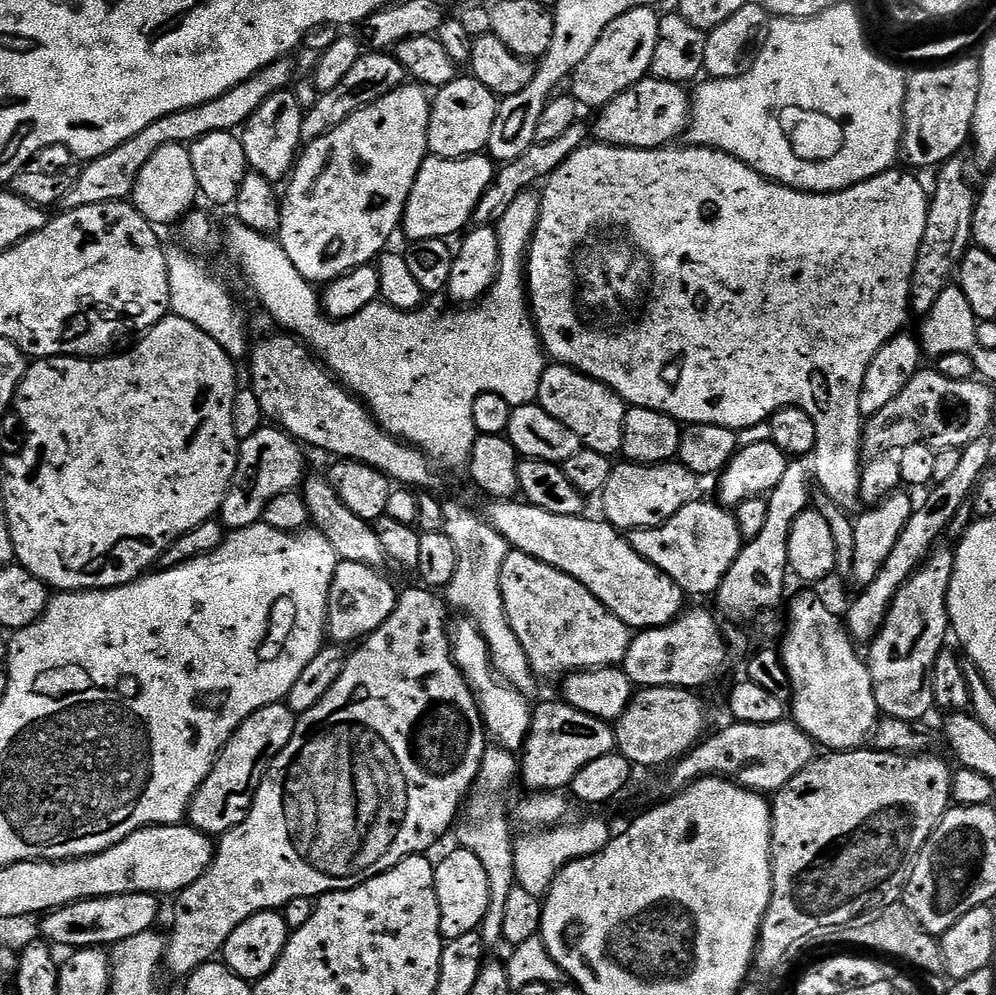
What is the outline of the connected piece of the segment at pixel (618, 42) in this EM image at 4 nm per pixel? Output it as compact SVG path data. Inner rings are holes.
M655 7L632 8L626 14L614 18L610 26L606 26L602 38L594 42L594 50L586 54L582 66L578 66L570 77L570 95L575 98L577 104L585 109L599 110L651 73L660 25L660 16L656 11Z

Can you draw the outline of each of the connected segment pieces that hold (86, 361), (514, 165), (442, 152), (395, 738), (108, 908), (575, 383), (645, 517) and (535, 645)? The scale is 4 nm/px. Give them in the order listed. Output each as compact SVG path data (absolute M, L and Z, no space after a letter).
M169 314L163 320L159 320L149 332L145 332L131 348L119 354L113 354L107 358L50 356L29 363L28 373L22 378L22 382L16 391L16 403L14 405L15 415L20 415L20 420L24 423L25 430L28 431L28 437L24 440L24 449L17 456L10 457L4 464L4 500L2 500L2 507L6 510L6 518L10 526L10 538L14 542L14 550L16 551L15 563L21 564L26 570L30 570L30 574L38 577L43 584L48 585L49 589L59 590L60 592L83 592L85 590L99 590L101 588L120 588L123 584L136 583L141 576L145 575L159 561L162 553L174 541L182 538L182 534L194 530L194 526L202 526L202 522L213 519L220 511L224 496L227 494L230 482L234 478L234 470L240 457L240 446L236 439L236 431L234 430L234 398L238 391L238 383L236 384L236 368L232 365L232 360L228 357L228 352L229 349L225 345L214 342L214 338L210 338L210 334L198 330L198 326L194 326L194 322L186 322L186 318Z
M577 122L574 126L570 126L570 130L566 130L566 134L562 134L562 138L554 138L554 142L535 143L529 152L522 154L522 158L503 165L495 173L492 185L478 202L471 223L476 226L499 224L502 214L506 214L506 210L510 210L510 202L514 202L514 198L518 198L518 194L529 191L536 179L540 182L547 180L550 174L554 174L554 170L558 170L558 166L562 166L562 162L566 162L566 158L570 158L570 154L574 154L574 150L583 148L585 144L589 143L589 140L589 125Z
M464 74L452 80L439 89L432 100L428 127L429 153L447 160L463 160L465 156L481 155L490 142L490 129L494 127L497 107L497 96L486 90L482 82L473 80L471 75Z
M423 586L408 588L399 593L396 609L392 616L386 618L378 630L365 636L356 653L349 655L344 662L342 674L338 674L338 682L326 690L326 694L310 710L299 713L296 729L290 742L274 758L272 765L266 770L262 782L256 791L256 800L246 814L246 818L238 826L219 837L214 848L214 855L210 866L189 888L178 893L180 905L176 908L176 917L172 920L172 937L166 940L164 964L179 978L187 978L194 970L198 970L213 958L219 957L224 951L224 944L250 918L259 912L271 912L283 909L292 899L319 898L327 896L329 892L345 892L378 874L388 872L398 862L407 856L419 856L427 853L428 847L447 830L457 823L461 815L460 803L467 792L473 791L479 768L482 766L483 754L486 749L486 729L484 720L480 717L480 703L476 700L476 693L472 691L468 680L464 677L460 667L456 664L456 657L452 654L450 639L449 609L445 601L440 600L435 591Z
M127 892L113 896L94 896L91 900L63 904L61 908L47 913L41 919L44 921L40 924L40 932L45 936L41 937L53 945L61 944L62 947L68 948L67 950L104 950L120 944L126 938L153 931L157 927L156 919L160 916L160 900L159 895L150 892Z
M552 362L545 367L542 382L538 382L535 403L539 404L542 410L546 410L546 414L558 418L562 426L574 430L583 447L609 458L620 452L622 426L628 408L621 396L610 390L610 386L582 374L576 368Z
M620 462L610 474L610 482L606 482L602 493L604 500L603 519L621 530L633 528L656 528L665 524L682 506L697 499L696 484L698 477L679 462L666 464L633 464Z
M509 551L506 562L502 562L502 602L506 606L506 618L510 618L510 626L514 634L518 634L518 642L522 642L522 650L526 650L526 658L530 658L530 666L537 677L557 676L563 678L573 672L585 672L591 668L615 668L623 665L626 654L630 650L633 629L622 622L582 582L570 578L562 570L542 562L538 558L530 558L530 554Z

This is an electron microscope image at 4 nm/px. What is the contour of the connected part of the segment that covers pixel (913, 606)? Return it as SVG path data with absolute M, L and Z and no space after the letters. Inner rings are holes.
M937 547L892 600L882 633L884 656L892 660L892 688L884 686L879 689L884 700L888 700L888 704L884 704L880 710L885 717L923 721L927 712L933 711L932 671L938 654L945 651L944 639L950 636L948 587L953 570L953 549ZM900 700L908 700L908 704L900 704Z

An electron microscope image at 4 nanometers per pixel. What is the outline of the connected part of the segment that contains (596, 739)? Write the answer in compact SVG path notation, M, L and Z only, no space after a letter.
M563 702L540 705L537 703L532 714L532 725L522 749L518 772L522 778L524 775L524 784L533 793L556 792L567 789L578 770L582 770L582 766L590 766L594 758L609 756L614 751L616 733L609 721L582 714L582 710Z

